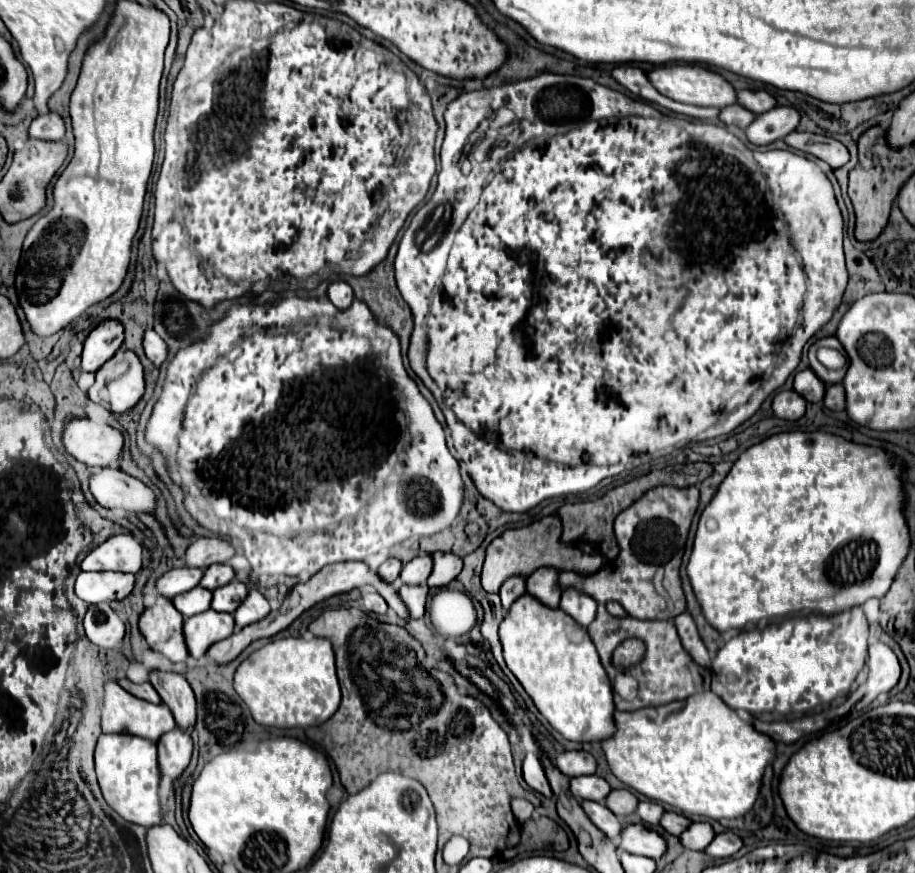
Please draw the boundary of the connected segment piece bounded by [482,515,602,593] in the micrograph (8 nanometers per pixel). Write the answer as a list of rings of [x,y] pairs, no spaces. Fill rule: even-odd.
[[[558,515],[544,517],[528,527],[508,529],[500,537],[496,537],[486,549],[486,561],[482,569],[482,587],[490,593],[498,593],[500,585],[512,575],[528,577],[532,571],[540,567],[554,567],[558,571],[574,571],[574,573],[594,573],[600,569],[602,561],[598,557],[582,553],[574,543],[562,543],[562,521]]]

